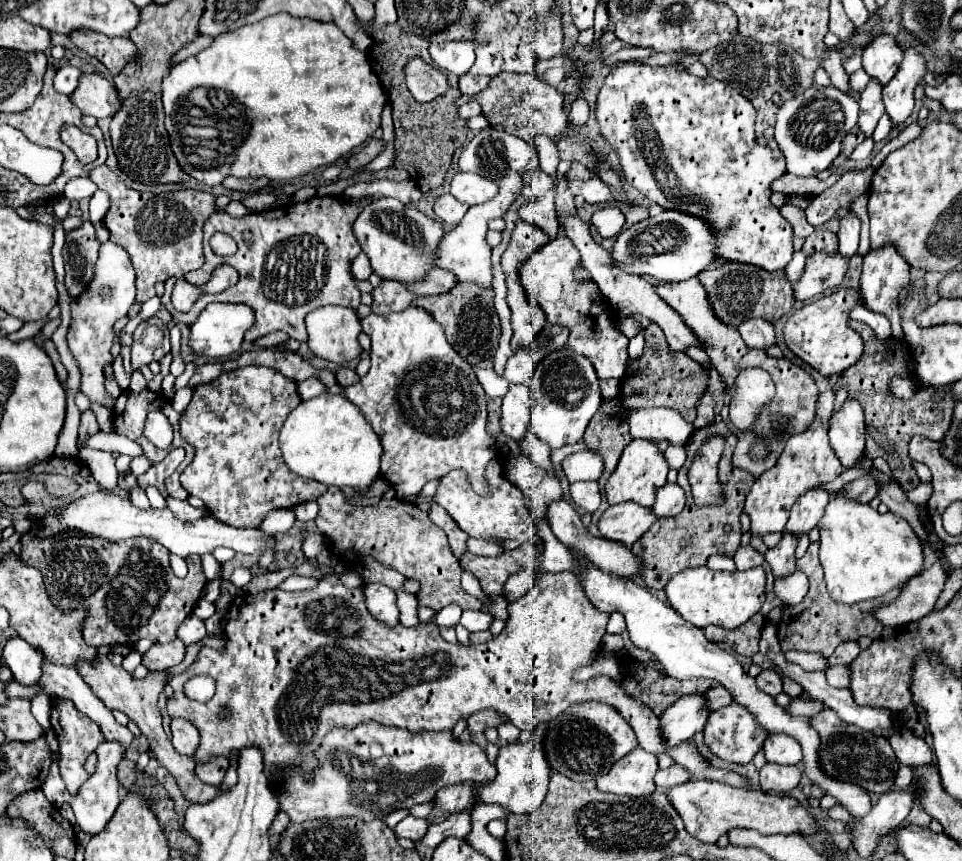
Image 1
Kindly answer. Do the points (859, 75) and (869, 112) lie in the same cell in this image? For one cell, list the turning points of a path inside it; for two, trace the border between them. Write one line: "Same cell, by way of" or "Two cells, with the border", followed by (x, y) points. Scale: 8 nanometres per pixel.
Two cells, with the border (857, 99), (859, 99), (860, 94), (867, 88), (867, 85), (870, 83), (871, 79)

